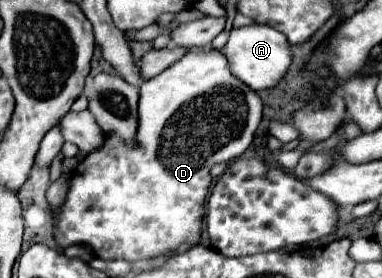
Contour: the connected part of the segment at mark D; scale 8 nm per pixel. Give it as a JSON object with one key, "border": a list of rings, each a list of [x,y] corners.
{"border":[[[201,50],[201,52],[187,52],[179,62],[175,62],[173,66],[169,66],[165,72],[161,72],[159,76],[145,80],[145,84],[141,84],[141,94],[139,94],[139,126],[137,126],[137,146],[125,146],[125,142],[121,142],[121,138],[113,138],[113,134],[105,136],[105,146],[101,146],[101,150],[97,150],[97,154],[87,154],[79,166],[75,168],[75,174],[71,174],[69,180],[69,196],[61,206],[61,214],[59,214],[59,222],[53,230],[53,236],[57,240],[57,244],[61,248],[71,246],[71,244],[87,244],[93,248],[95,256],[103,258],[103,260],[129,260],[129,262],[139,262],[139,260],[151,260],[157,256],[167,256],[173,250],[181,250],[181,248],[189,248],[193,244],[199,244],[201,238],[201,230],[203,230],[203,216],[205,216],[205,198],[209,194],[209,188],[213,184],[211,178],[211,168],[217,162],[231,162],[233,158],[241,156],[247,146],[253,140],[253,134],[261,122],[261,98],[249,90],[241,80],[237,80],[231,72],[229,72],[229,62],[227,58],[219,52],[219,50]]]}

